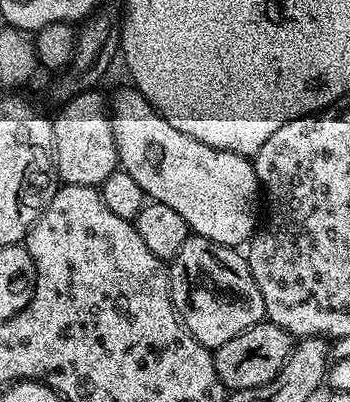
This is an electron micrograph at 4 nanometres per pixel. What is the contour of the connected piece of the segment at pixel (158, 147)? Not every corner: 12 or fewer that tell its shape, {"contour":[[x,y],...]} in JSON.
{"contour":[[127,86],[119,166],[191,234],[243,248],[262,219],[249,156],[178,133]]}

